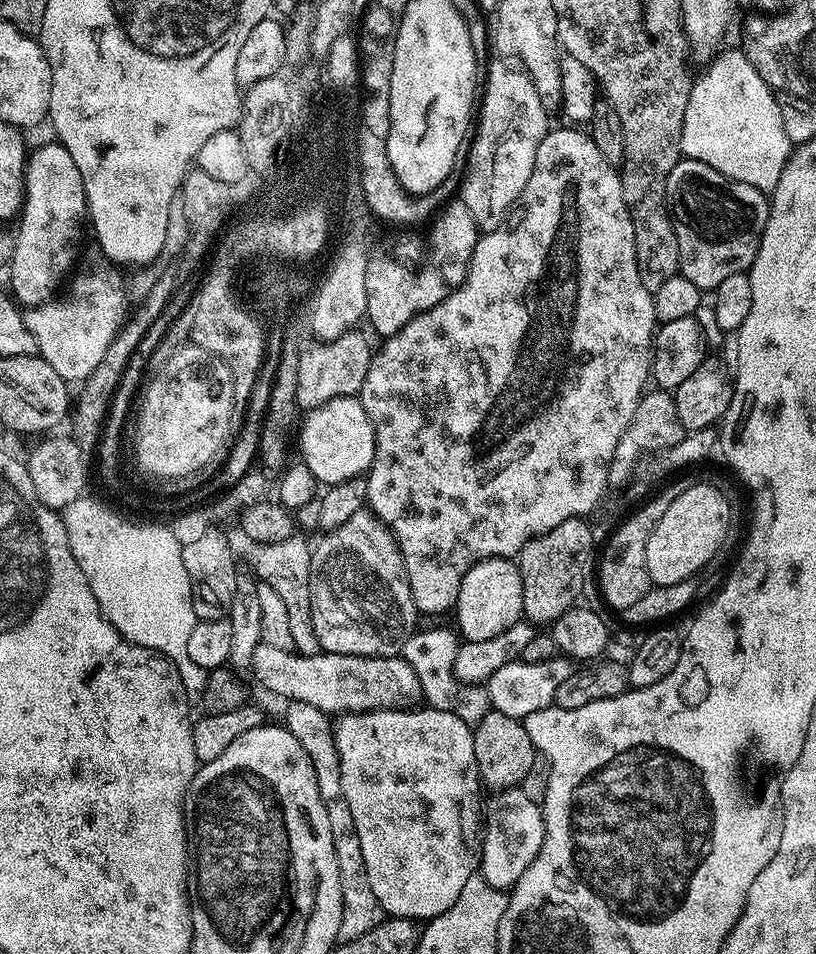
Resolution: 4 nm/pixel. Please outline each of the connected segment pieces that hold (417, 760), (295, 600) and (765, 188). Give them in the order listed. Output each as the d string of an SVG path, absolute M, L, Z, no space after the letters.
M420 706L378 708L370 712L349 712L341 715L334 724L333 740L340 763L340 794L346 806L350 806L354 827L358 829L358 846L362 846L362 862L366 866L366 878L370 882L370 890L374 890L374 898L378 898L380 907L389 917L427 922L450 910L450 906L458 902L462 886L466 886L466 882L470 882L470 878L477 875L482 843L482 781L478 762L474 758L473 729L454 714L427 706L418 707Z
M293 534L286 538L286 542L274 542L273 544L261 544L256 551L256 580L266 582L278 595L286 606L286 614L290 617L290 638L292 648L302 655L314 655L321 651L318 638L314 634L312 625L312 611L310 610L310 558L312 548L310 544L300 537L300 534Z
M728 50L722 53L701 77L693 79L690 102L686 102L686 118L682 122L681 153L689 160L704 162L726 178L746 182L746 186L771 194L782 178L794 147L783 125L781 101L776 99L777 93L754 70L745 51Z

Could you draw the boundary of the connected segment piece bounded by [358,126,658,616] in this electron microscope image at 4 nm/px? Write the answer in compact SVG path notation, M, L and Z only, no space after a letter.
M576 126L574 128L556 128L549 130L545 137L542 138L541 145L538 146L537 157L534 158L533 173L530 174L530 180L526 182L525 189L520 194L520 199L512 205L511 211L504 217L501 224L493 230L481 235L480 241L474 246L474 254L468 263L468 273L466 278L460 284L459 288L449 291L443 300L437 302L432 308L427 308L424 312L419 312L412 321L406 325L398 334L387 337L384 344L373 355L370 362L370 370L366 370L366 382L362 382L362 390L358 394L358 399L366 410L366 418L374 426L374 438L376 439L376 449L372 466L366 473L368 482L367 507L372 515L378 517L383 524L387 524L388 529L392 531L392 537L395 538L396 544L400 548L400 553L406 566L406 578L410 582L410 594L414 594L414 606L417 613L428 616L436 616L439 612L451 613L456 607L456 599L462 586L462 578L478 562L489 560L495 556L505 558L515 557L538 534L546 534L546 530L554 530L554 526L566 522L572 516L581 518L587 517L587 512L592 512L600 504L600 499L604 496L604 491L609 491L608 467L614 458L614 450L618 446L618 438L630 426L630 418L634 418L634 410L638 410L638 402L644 397L644 393L650 384L650 373L652 371L652 337L656 335L658 321L654 314L654 302L652 293L642 286L642 274L638 274L638 258L634 250L634 222L630 218L630 210L626 206L626 198L622 194L622 182L620 181L620 172L602 154L598 151L598 146L594 146L591 135L587 131L579 132Z

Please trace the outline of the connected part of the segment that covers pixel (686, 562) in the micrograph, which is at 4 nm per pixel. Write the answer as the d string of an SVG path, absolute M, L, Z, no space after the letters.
M692 484L685 487L670 502L670 510L662 514L658 526L650 534L646 542L646 570L655 586L674 586L674 582L691 580L699 568L704 568L720 552L724 539L728 536L728 527L732 524L732 508L728 500L712 484Z

